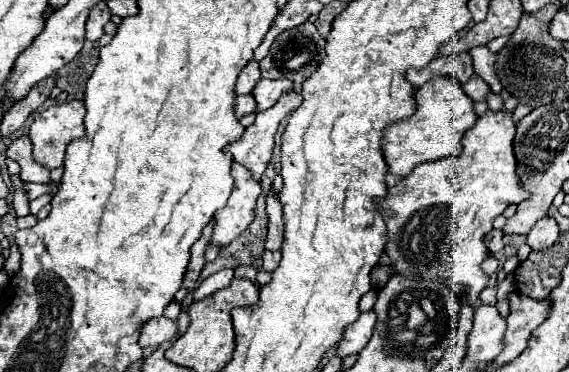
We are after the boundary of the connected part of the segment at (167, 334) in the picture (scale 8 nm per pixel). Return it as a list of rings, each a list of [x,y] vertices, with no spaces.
[[[156,318],[156,320],[148,320],[148,324],[144,324],[142,334],[140,334],[140,346],[154,346],[158,348],[164,342],[170,342],[178,336],[178,326],[174,320],[168,318]]]

